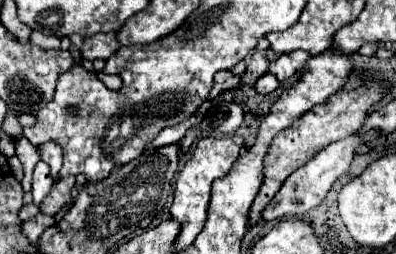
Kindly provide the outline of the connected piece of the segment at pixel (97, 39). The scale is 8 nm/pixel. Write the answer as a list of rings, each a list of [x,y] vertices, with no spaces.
[[[96,33],[84,39],[84,47],[82,47],[82,57],[84,59],[108,59],[110,55],[114,55],[120,49],[120,41],[116,37],[116,33]]]

